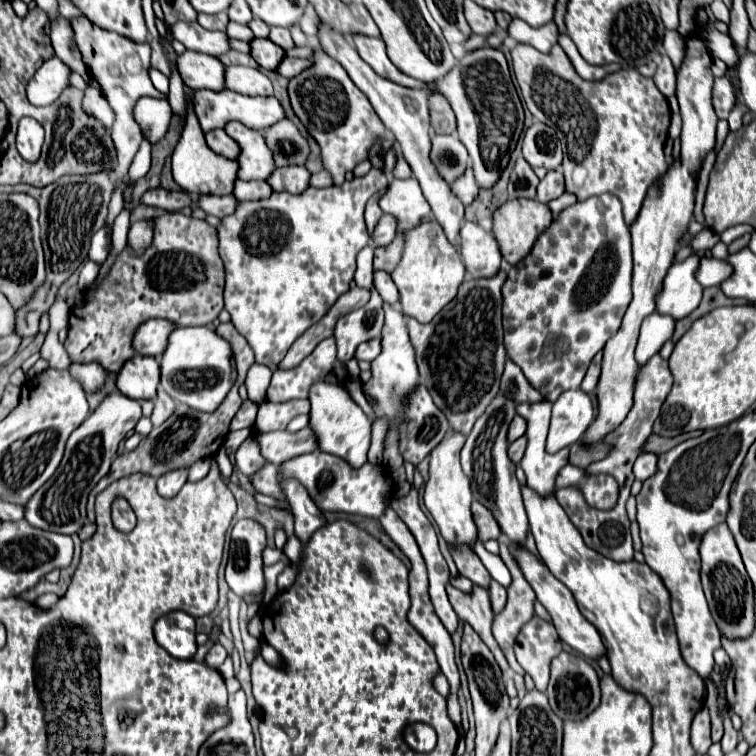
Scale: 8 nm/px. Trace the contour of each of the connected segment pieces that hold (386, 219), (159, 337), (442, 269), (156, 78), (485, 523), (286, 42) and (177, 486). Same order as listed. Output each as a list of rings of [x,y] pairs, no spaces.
[[[383,214],[375,232],[373,232],[373,242],[375,246],[387,246],[393,242],[393,238],[397,236],[397,220],[391,214]]]
[[[147,320],[141,324],[135,332],[133,346],[137,354],[141,356],[163,356],[163,348],[167,348],[167,336],[171,336],[173,328],[177,324],[171,324],[171,320]]]
[[[431,220],[409,230],[403,258],[399,266],[391,272],[391,278],[399,288],[405,316],[413,316],[419,322],[427,324],[447,302],[457,296],[457,288],[465,278],[465,264],[461,262],[457,250],[445,238],[443,228],[439,228],[439,222]]]
[[[151,68],[151,82],[161,92],[167,92],[169,90],[169,78],[163,72],[159,72],[157,68]]]
[[[477,500],[473,502],[471,506],[473,510],[473,518],[475,518],[475,524],[479,528],[479,540],[485,542],[485,540],[491,540],[491,538],[499,538],[501,532],[499,532],[499,524],[495,520],[495,516],[491,516],[491,510],[485,508],[483,504],[479,504]]]
[[[273,26],[273,28],[271,28],[271,34],[269,34],[269,40],[271,40],[271,42],[275,42],[277,46],[285,48],[285,50],[295,48],[295,42],[293,42],[293,38],[291,38],[291,34],[289,34],[289,28]]]
[[[181,468],[177,472],[169,472],[169,474],[163,474],[157,478],[157,492],[163,496],[163,498],[171,498],[175,494],[179,494],[179,490],[183,488],[183,484],[187,482],[187,468]]]

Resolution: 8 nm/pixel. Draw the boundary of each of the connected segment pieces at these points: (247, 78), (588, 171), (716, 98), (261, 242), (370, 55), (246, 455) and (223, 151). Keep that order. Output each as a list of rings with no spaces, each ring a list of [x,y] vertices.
[[[229,66],[225,74],[225,86],[247,96],[273,96],[271,80],[261,70],[247,66]]]
[[[517,44],[511,50],[511,58],[513,72],[517,74],[517,82],[529,112],[543,124],[555,128],[559,140],[565,140],[563,172],[567,192],[575,194],[577,200],[587,200],[589,196],[599,196],[605,192],[615,194],[623,204],[625,222],[631,226],[643,208],[643,200],[647,198],[649,188],[659,186],[663,174],[669,168],[669,162],[663,154],[671,122],[671,112],[665,96],[657,90],[651,78],[641,76],[637,70],[617,70],[607,74],[601,82],[581,80],[559,44],[555,44],[549,54],[541,54],[529,44]]]
[[[727,76],[715,78],[715,82],[713,82],[713,108],[715,108],[717,118],[725,120],[725,118],[729,116],[731,108],[735,106],[737,96],[739,96],[739,92],[735,94],[735,88],[733,88],[733,84],[729,82]]]
[[[371,168],[369,174],[361,176],[361,178],[353,178],[353,180],[345,180],[341,186],[329,186],[329,188],[307,188],[303,194],[295,196],[295,194],[289,194],[289,192],[273,192],[271,198],[267,200],[257,200],[257,202],[241,202],[237,212],[223,218],[223,224],[217,228],[217,234],[219,234],[219,254],[223,258],[223,264],[225,264],[225,270],[227,270],[227,278],[225,278],[225,310],[231,314],[231,322],[235,324],[235,328],[247,338],[247,342],[251,344],[253,352],[255,352],[255,360],[259,364],[265,364],[269,366],[271,370],[275,370],[279,366],[279,362],[283,360],[283,356],[287,354],[287,350],[291,348],[291,344],[309,328],[313,326],[315,322],[319,322],[327,310],[337,302],[337,298],[349,290],[349,282],[353,280],[353,274],[355,274],[355,256],[357,252],[367,246],[369,242],[369,234],[367,234],[367,228],[365,228],[365,220],[363,220],[363,212],[365,212],[365,204],[367,200],[381,192],[385,186],[389,184],[387,176],[383,170],[375,170]]]
[[[353,36],[353,44],[359,52],[359,56],[383,78],[401,84],[401,86],[409,86],[409,88],[423,88],[417,80],[405,76],[403,72],[399,72],[393,62],[387,58],[385,54],[385,44],[381,38],[369,38],[369,36]]]
[[[239,446],[235,452],[235,464],[245,476],[253,476],[263,466],[263,462],[265,460],[261,454],[251,454],[251,446]]]
[[[225,130],[207,132],[205,140],[207,140],[207,144],[209,144],[209,148],[213,152],[217,152],[217,154],[221,154],[225,158],[231,158],[231,160],[239,158],[239,144],[235,144],[235,140],[231,140]]]

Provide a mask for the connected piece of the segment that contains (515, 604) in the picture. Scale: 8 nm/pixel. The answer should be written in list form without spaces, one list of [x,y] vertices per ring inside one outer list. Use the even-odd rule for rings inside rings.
[[[501,536],[499,538],[499,546],[501,546],[501,558],[503,562],[507,564],[511,576],[513,576],[513,582],[511,586],[507,588],[507,606],[503,608],[503,612],[499,612],[493,620],[493,636],[497,640],[497,644],[501,646],[509,666],[517,674],[525,675],[525,670],[521,668],[519,662],[515,660],[515,654],[513,654],[513,644],[515,644],[515,636],[519,634],[521,626],[525,622],[529,622],[533,618],[533,602],[535,602],[535,592],[531,590],[531,586],[527,584],[527,580],[523,578],[521,570],[517,568],[517,564],[511,560],[513,556],[509,554],[509,548],[507,548],[507,538]]]

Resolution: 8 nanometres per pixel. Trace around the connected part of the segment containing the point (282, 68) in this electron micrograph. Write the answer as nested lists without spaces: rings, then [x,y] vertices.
[[[285,58],[285,60],[279,64],[277,72],[283,74],[283,76],[287,76],[287,78],[293,78],[293,76],[297,76],[301,70],[307,70],[307,68],[311,68],[311,60],[303,60],[303,58]]]

